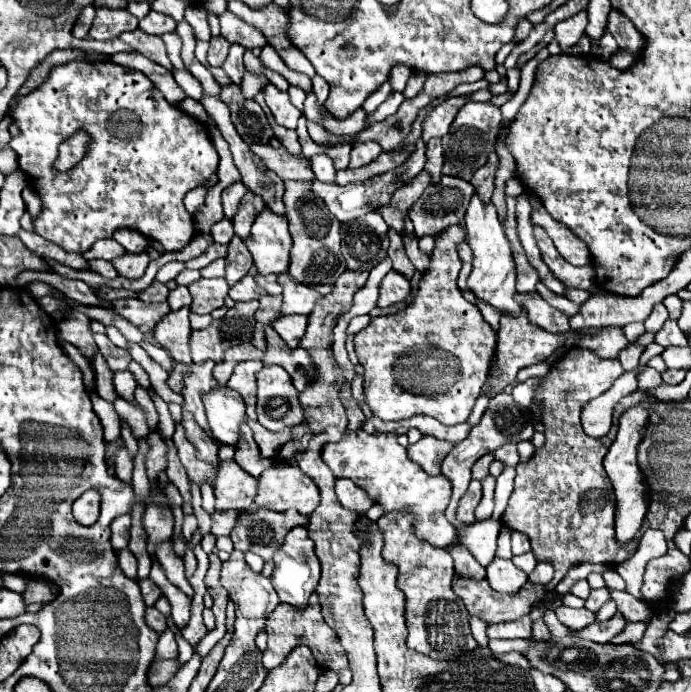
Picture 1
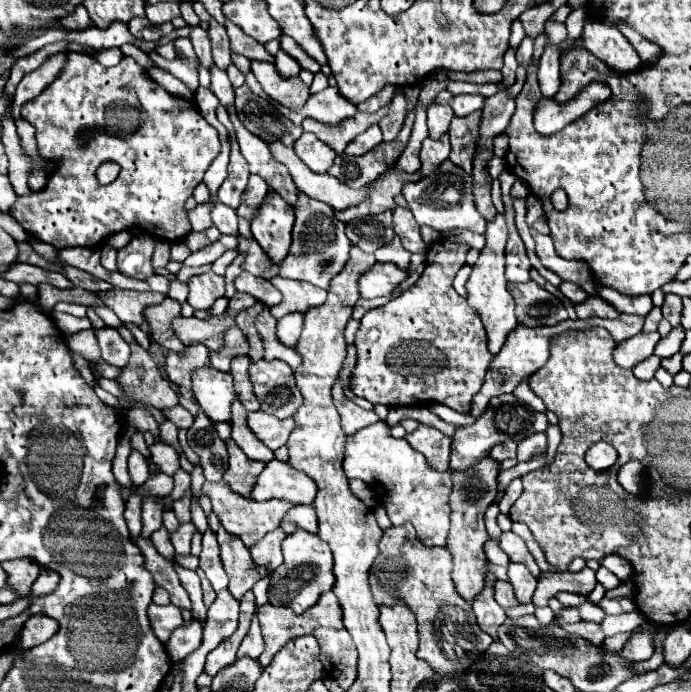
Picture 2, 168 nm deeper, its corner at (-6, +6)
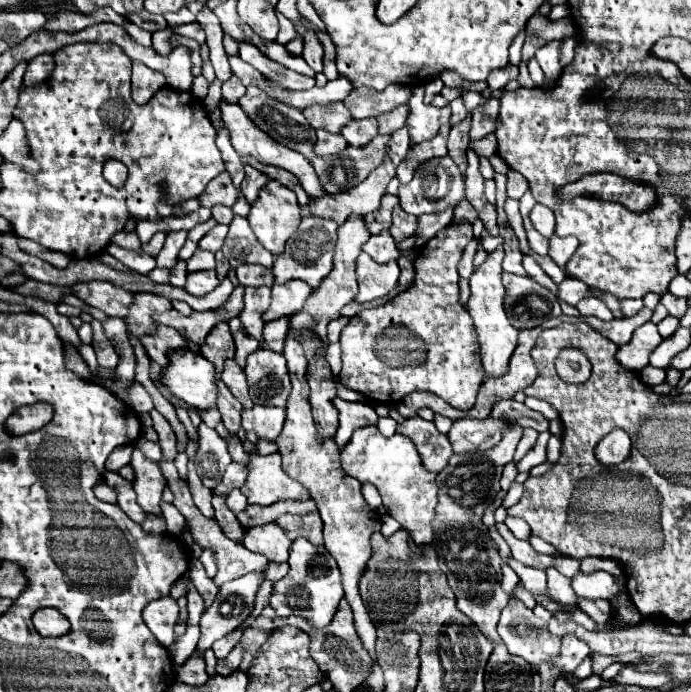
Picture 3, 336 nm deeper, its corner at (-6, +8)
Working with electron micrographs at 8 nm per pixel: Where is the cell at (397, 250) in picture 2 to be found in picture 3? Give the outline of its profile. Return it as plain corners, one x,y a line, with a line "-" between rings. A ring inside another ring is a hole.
383,231
381,235
371,237
365,245
363,251
369,253
377,263
389,263
389,261
397,261
401,255
401,249
397,247
397,241
393,239
393,235
389,231

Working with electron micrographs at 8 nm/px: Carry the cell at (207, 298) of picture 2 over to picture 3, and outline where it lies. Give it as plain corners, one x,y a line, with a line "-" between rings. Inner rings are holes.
195,271
191,275
187,275
187,285
185,289
195,295
195,297
203,297
207,293
211,293
217,287
219,279
215,271

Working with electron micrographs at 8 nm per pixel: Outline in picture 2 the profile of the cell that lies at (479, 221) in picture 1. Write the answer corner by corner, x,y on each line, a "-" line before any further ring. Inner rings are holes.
497,215
495,221
487,223
485,239
487,239
487,245
481,251
481,257
477,259
477,263
473,265
473,271
471,271
469,281
467,281
467,301
479,313
479,317
483,321
491,355
497,355
499,349
505,345
507,335
517,327
517,319
515,319
515,313
513,313
515,311
515,301
513,301
511,293
507,291
507,279
505,279
507,225
505,225
503,215

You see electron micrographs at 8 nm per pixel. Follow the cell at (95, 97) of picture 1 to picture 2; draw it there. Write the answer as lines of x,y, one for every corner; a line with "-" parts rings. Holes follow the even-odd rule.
67,53
67,61
57,79
43,93
23,105
21,117
37,129
37,147
41,157
55,163
47,185
27,197
17,197
9,209
31,237
41,239
55,249
93,249
123,229
139,229
169,243
181,241
191,233
183,205
193,195
193,189
203,181
211,161
219,155
221,145
217,131
201,117
191,99
173,97
155,81
145,79
143,69
131,57
123,57
115,67
103,67
85,53
-
125,119
131,121
129,129
121,127
-
83,131
91,131
93,137
81,141
79,135
-
103,161
115,161
121,165
119,177
109,185
99,185
95,177
95,171

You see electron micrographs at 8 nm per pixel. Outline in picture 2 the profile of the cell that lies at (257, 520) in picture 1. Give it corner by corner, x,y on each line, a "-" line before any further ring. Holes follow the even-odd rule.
295,505
285,519
281,521
281,529
291,535
297,529
305,529
309,533
317,533
317,515
311,505

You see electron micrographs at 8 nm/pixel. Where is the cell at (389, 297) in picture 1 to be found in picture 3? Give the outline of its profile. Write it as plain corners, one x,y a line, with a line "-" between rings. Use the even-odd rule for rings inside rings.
361,253
357,259
357,283
359,293
355,301
365,303
377,297
385,297
399,279
399,265
397,263
375,263
367,253

